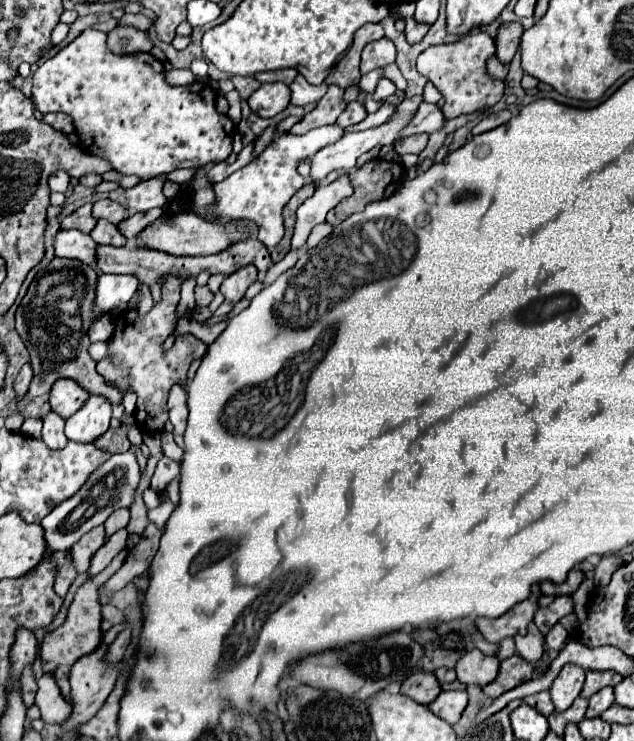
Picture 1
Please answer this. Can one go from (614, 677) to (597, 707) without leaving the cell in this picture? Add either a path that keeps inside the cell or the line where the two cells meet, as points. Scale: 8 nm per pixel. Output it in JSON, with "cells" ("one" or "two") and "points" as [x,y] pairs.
{"cells":"two","points":[[588,699],[590,699],[593,695],[596,695],[598,693],[598,690],[602,690],[602,688],[613,687]]}

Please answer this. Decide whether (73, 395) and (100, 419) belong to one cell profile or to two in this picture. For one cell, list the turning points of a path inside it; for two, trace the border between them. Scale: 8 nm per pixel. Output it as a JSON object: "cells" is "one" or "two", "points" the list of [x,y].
{"cells":"two","points":[[65,419],[70,418],[70,416],[76,414],[78,410],[81,410],[81,407],[84,406],[84,404],[88,401],[88,398],[91,395]]}

